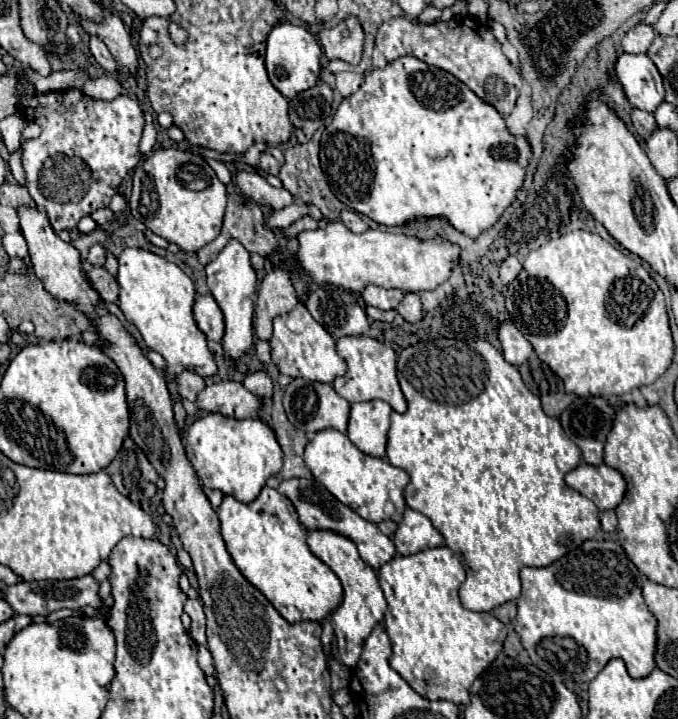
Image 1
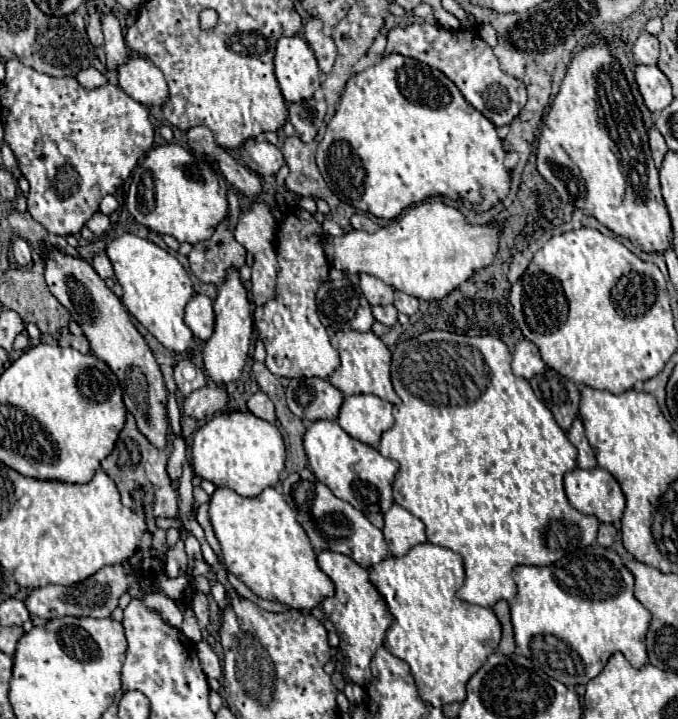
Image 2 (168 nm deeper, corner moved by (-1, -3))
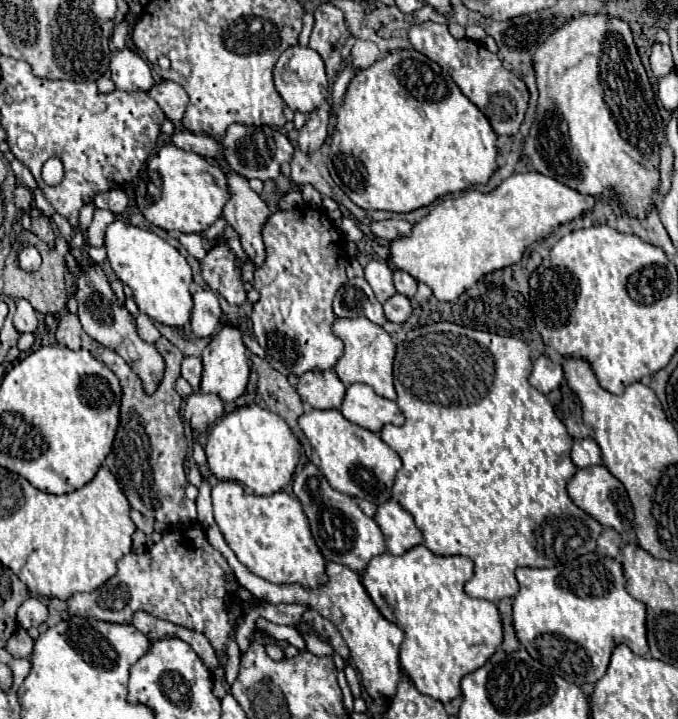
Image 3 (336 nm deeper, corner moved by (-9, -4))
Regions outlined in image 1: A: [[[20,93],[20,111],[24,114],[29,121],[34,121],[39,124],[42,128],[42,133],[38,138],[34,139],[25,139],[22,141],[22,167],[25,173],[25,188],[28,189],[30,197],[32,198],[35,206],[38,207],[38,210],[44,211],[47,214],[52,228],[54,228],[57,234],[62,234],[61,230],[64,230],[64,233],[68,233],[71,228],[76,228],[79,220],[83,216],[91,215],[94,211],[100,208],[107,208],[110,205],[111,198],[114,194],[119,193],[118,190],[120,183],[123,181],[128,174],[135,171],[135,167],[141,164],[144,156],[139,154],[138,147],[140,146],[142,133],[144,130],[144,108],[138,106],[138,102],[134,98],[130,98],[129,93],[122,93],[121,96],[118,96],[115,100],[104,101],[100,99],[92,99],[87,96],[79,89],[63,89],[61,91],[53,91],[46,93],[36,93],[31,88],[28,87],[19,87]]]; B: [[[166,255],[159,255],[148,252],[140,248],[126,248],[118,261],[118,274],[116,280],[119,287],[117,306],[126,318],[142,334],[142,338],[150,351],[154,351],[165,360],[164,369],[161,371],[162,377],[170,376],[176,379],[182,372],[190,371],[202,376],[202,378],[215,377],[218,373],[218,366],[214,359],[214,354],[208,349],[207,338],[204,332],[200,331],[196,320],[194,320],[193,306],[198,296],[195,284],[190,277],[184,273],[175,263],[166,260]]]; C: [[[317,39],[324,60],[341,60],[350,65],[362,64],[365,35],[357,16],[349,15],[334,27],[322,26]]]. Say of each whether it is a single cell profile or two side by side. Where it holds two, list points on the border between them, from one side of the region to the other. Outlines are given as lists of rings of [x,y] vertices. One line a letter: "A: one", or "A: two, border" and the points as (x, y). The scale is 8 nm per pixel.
A: one
B: one
C: one

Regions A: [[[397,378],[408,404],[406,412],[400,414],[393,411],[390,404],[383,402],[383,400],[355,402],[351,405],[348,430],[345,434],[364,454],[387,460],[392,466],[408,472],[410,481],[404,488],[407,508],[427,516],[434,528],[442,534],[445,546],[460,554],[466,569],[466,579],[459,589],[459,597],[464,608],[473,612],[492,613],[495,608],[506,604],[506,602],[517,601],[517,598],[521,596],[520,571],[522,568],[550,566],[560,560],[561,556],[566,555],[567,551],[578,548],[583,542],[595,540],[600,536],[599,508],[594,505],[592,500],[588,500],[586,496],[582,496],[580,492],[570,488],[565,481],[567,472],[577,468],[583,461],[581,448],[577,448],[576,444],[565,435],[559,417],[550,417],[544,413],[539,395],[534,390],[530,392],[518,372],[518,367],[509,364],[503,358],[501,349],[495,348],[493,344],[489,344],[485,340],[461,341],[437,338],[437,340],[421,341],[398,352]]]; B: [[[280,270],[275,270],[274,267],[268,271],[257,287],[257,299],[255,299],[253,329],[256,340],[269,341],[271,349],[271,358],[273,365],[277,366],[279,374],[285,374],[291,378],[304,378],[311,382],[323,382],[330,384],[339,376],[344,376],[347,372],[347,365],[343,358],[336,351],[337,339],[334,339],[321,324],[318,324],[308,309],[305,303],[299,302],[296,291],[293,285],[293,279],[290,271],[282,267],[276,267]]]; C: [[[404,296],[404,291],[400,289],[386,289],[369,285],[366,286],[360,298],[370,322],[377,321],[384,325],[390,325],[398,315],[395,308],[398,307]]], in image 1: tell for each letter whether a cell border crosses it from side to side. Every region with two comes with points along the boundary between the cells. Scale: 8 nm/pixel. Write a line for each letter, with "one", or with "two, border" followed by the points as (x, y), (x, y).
A: two, border (393, 411), (390, 414), (385, 446), (387, 459)
B: two, border (299, 303), (289, 311), (278, 315), (272, 321), (272, 334), (269, 341)
C: two, border (365, 306), (371, 305), (382, 309), (395, 309)

